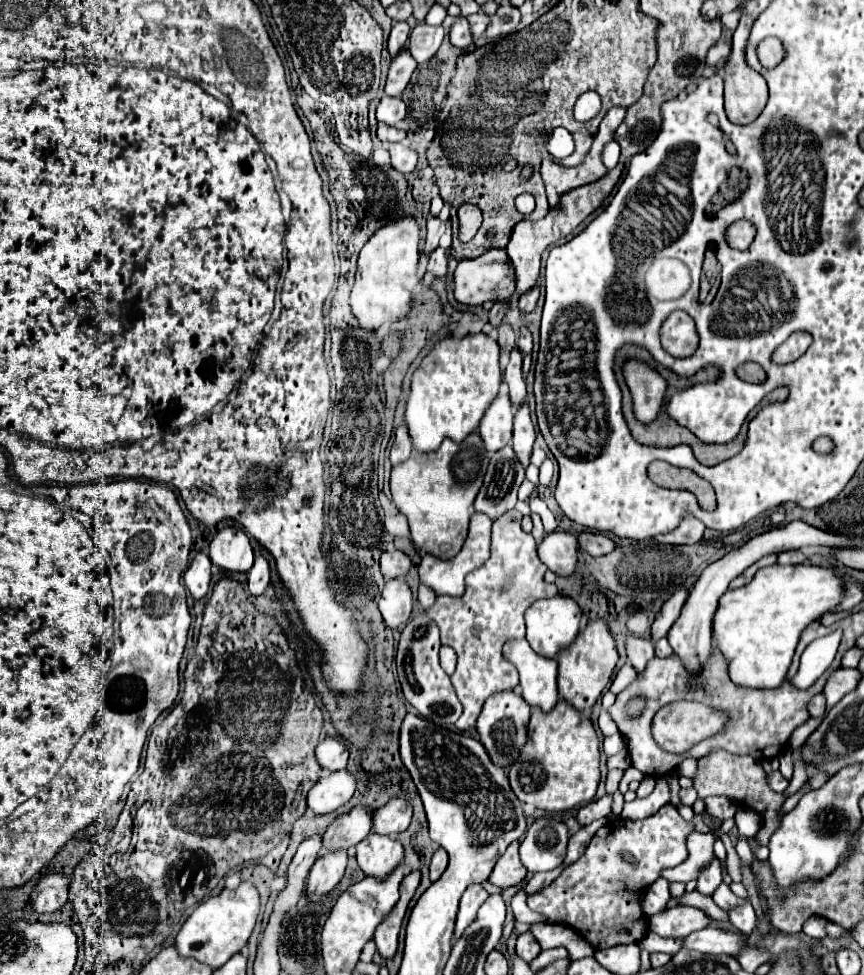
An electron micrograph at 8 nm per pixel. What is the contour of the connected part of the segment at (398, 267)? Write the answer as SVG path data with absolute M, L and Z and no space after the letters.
M404 215L380 227L362 247L350 307L364 329L376 331L386 321L402 321L410 311L410 293L418 283L418 241L420 227L416 219L412 215Z

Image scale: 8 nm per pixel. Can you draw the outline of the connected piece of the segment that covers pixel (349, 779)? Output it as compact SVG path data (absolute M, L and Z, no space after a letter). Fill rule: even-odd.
M346 769L336 771L320 779L314 789L308 793L308 809L314 815L328 815L334 813L338 807L346 805L350 797L356 791L356 781L354 775L348 773Z

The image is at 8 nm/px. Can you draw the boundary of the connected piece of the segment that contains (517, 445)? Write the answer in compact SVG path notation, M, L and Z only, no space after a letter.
M524 403L514 417L514 453L518 461L524 465L524 469L530 465L530 455L532 455L532 445L536 441L534 425L530 419L528 403Z

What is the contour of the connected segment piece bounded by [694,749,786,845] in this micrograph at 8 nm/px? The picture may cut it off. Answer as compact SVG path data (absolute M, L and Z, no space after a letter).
M722 749L710 751L706 757L702 757L698 761L698 773L694 777L694 789L698 791L698 799L706 799L712 795L724 795L732 801L742 803L744 807L758 811L762 815L762 829L756 835L760 845L768 845L770 835L778 829L778 823L782 821L780 809L782 809L782 803L786 801L786 795L770 791L762 765L748 755L740 757L740 755L732 755L728 751L722 751Z

